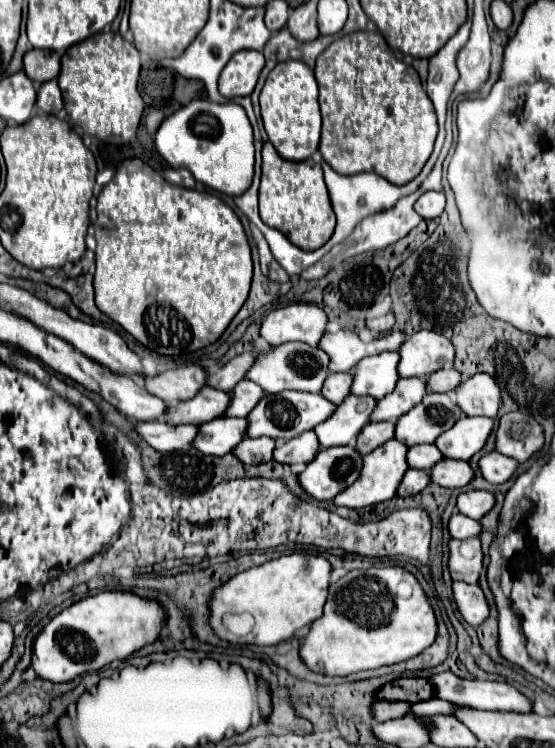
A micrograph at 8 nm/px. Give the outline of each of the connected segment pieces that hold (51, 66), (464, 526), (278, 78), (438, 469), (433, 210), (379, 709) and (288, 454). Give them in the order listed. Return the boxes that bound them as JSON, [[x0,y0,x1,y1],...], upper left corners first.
[[24,50,60,82],[448,514,480,540],[260,60,322,162],[430,460,474,488],[414,192,444,218],[372,702,410,722],[274,430,318,466]]

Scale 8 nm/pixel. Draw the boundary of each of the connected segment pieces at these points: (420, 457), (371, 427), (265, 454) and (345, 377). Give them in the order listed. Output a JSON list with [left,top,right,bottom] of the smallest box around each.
[[408,444,442,470],[356,422,394,456],[232,438,276,464],[322,372,352,404]]

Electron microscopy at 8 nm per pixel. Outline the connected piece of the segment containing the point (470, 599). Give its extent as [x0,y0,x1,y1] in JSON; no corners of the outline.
[452,582,488,626]

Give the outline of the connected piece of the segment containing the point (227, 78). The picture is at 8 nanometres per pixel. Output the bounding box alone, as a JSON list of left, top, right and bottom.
[218,50,264,98]

